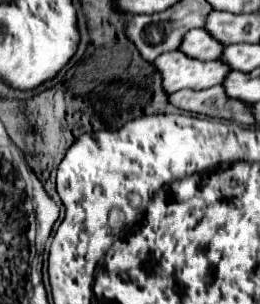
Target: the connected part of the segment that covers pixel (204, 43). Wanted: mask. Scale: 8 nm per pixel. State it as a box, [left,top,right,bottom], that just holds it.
[177,28,223,62]

